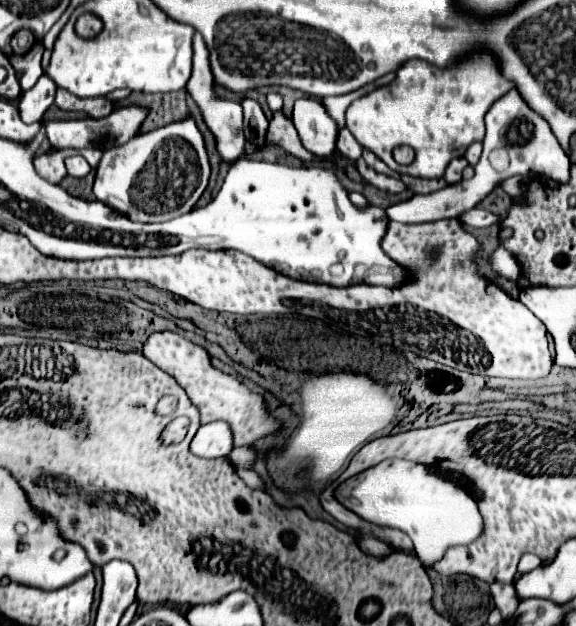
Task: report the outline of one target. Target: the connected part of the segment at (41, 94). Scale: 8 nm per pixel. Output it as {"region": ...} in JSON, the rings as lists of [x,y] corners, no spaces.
{"region":[[[42,74],[40,80],[34,84],[34,88],[22,92],[18,104],[20,118],[26,124],[40,122],[44,112],[54,104],[54,92],[56,92],[56,82],[50,76]]]}

